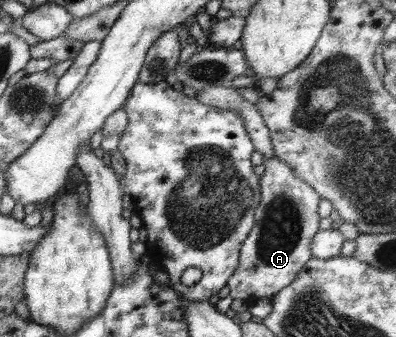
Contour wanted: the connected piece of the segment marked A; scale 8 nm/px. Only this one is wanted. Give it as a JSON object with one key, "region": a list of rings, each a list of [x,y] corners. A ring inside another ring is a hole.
{"region":[[[277,157],[265,158],[263,165],[266,167],[264,174],[260,176],[261,201],[255,209],[255,224],[249,233],[247,240],[240,250],[239,266],[231,275],[227,283],[230,288],[230,296],[233,299],[243,299],[247,305],[253,305],[264,297],[272,298],[278,291],[288,287],[302,271],[302,268],[311,259],[311,241],[320,231],[320,217],[318,205],[322,199],[317,192],[299,179],[287,163]]]}

